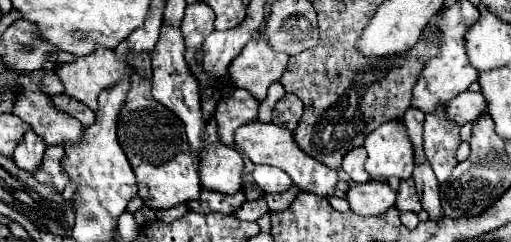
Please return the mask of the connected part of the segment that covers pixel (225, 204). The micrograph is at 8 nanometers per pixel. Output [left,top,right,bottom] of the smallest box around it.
[188,189,236,215]

